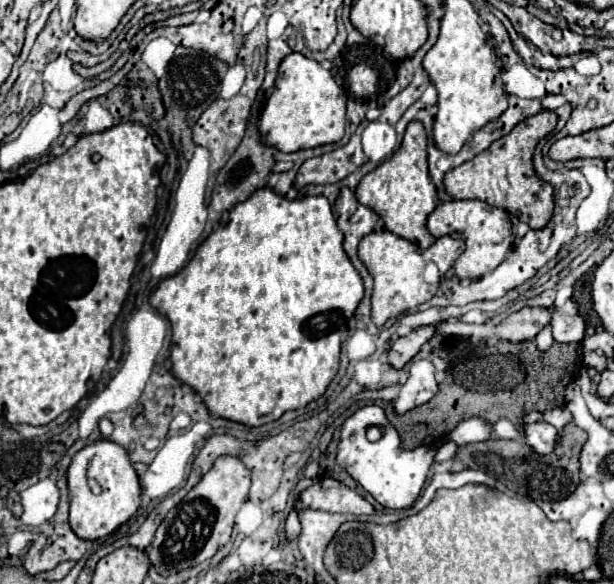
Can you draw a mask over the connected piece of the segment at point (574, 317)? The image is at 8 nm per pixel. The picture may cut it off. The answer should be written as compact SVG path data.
M568 299L562 307L552 307L550 329L558 343L580 343L584 339L586 317L574 299Z

